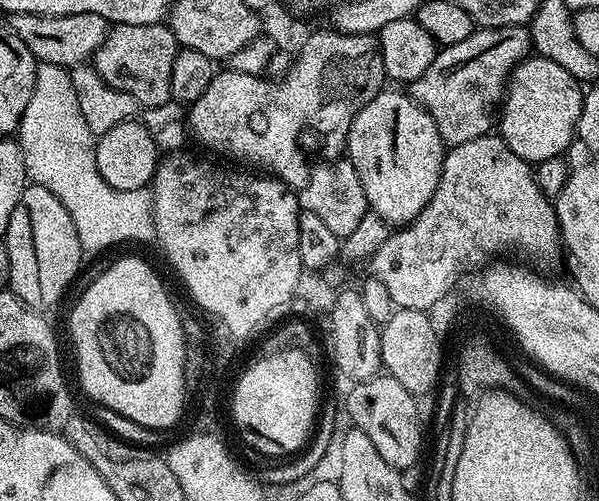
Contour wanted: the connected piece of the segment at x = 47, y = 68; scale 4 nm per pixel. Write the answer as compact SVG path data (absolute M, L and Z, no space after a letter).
M40 63L34 77L34 93L30 93L26 113L22 113L18 128L18 142L24 154L29 180L50 189L62 201L62 205L66 205L66 211L70 213L78 229L80 246L85 252L104 251L115 243L136 243L139 239L148 238L151 240L156 233L156 220L152 218L151 190L119 191L104 180L102 173L98 173L97 138L98 136L87 125L85 114L78 105L71 70L58 65Z

